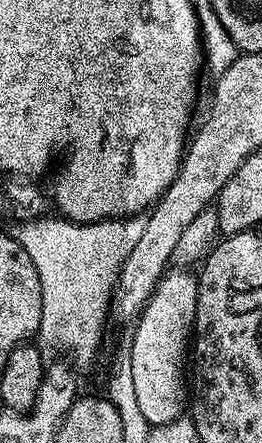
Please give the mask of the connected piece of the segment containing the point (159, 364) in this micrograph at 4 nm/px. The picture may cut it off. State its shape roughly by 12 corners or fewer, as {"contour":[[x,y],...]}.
{"contour":[[166,270],[131,331],[150,427],[182,418],[198,276]]}

